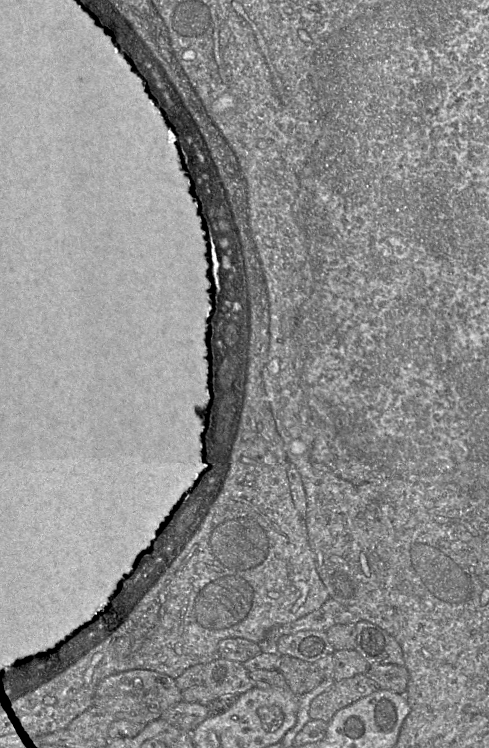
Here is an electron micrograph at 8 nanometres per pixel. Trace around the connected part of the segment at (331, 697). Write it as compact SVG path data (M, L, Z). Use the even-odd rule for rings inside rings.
M367 674L335 681L328 690L312 700L309 717L311 720L329 722L339 710L377 689L377 684Z

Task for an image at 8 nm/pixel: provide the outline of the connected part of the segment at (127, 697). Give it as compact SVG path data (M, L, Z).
M130 670L107 676L96 687L93 706L115 717L145 725L161 719L163 713L182 701L182 691L175 679L151 670Z

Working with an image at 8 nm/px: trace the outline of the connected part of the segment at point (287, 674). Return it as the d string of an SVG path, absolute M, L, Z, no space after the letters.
M280 656L277 670L285 678L287 688L296 695L310 692L324 680L323 673L315 663L295 657Z

